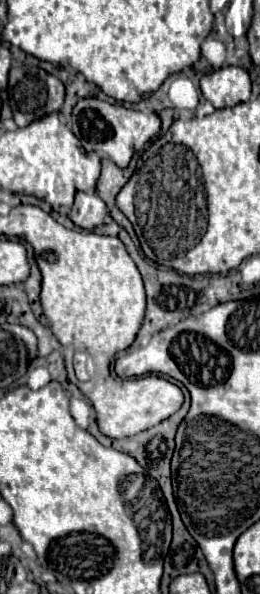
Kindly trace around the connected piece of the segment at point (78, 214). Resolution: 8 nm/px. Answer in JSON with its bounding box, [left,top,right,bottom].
[70,191,108,229]

